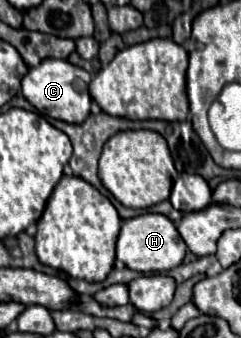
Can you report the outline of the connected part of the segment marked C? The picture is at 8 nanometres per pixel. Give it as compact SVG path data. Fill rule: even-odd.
M47 59L43 61L43 65L31 67L27 71L27 75L21 81L21 93L39 113L51 119L79 125L89 117L89 107L91 107L91 97L87 91L89 81L91 75L85 69L75 67L63 59Z

